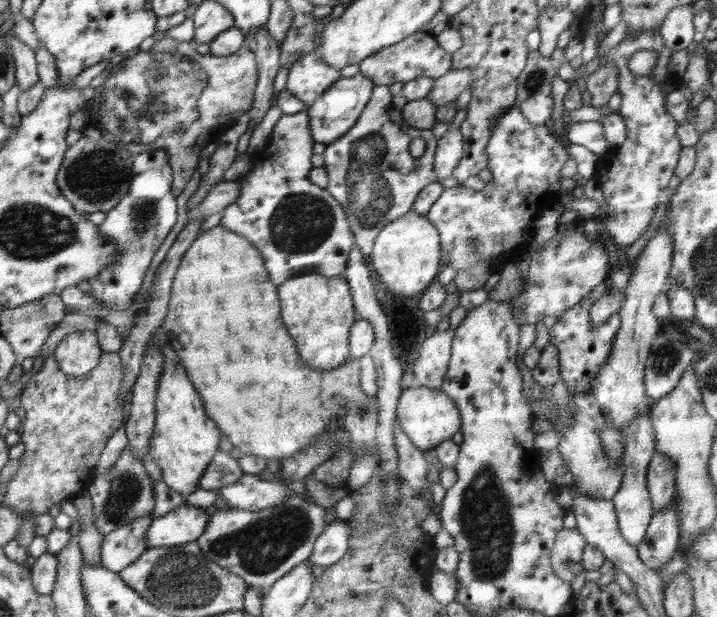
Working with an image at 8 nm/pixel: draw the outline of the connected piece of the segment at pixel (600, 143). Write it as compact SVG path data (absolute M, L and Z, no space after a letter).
M566 116L567 130L566 140L572 144L581 144L601 156L610 148L606 138L604 138L604 130L601 121L572 121Z

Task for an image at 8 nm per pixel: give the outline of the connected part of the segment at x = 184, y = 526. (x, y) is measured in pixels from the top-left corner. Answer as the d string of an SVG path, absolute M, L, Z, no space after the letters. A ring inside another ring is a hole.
M182 504L164 516L156 516L147 534L150 548L184 545L196 541L206 531L211 510Z

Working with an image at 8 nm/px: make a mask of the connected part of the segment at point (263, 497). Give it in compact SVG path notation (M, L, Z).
M244 473L234 484L218 489L218 498L226 500L231 508L254 512L262 510L262 508L272 508L272 506L284 504L290 498L291 493L288 486L284 485L284 483L270 482L270 480L260 478L259 475Z

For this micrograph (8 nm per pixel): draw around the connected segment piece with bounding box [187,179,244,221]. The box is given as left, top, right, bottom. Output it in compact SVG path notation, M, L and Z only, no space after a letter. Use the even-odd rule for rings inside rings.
M220 181L210 190L207 198L192 210L188 210L188 221L198 219L198 217L207 218L209 215L222 212L226 206L232 205L240 197L240 188L244 182Z

